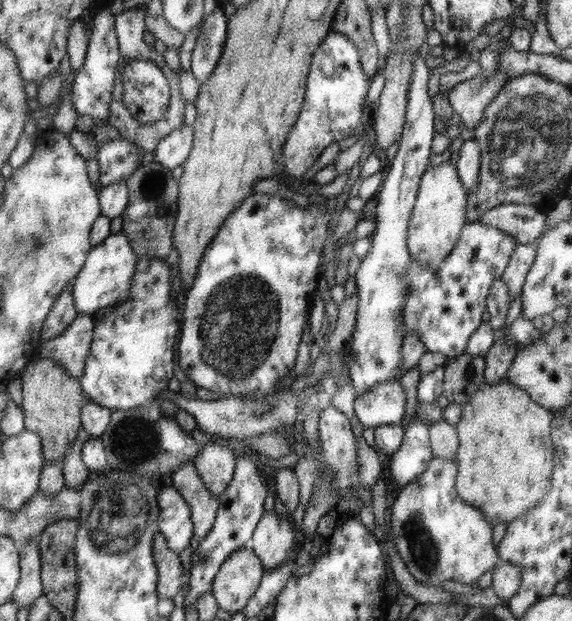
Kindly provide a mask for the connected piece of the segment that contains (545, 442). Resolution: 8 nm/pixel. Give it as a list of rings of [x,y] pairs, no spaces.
[[[504,378],[498,384],[483,381],[472,399],[462,404],[462,416],[456,424],[460,436],[460,448],[453,460],[458,464],[456,489],[464,501],[485,513],[490,524],[512,523],[519,516],[534,508],[552,490],[555,448],[550,440],[552,410],[544,410],[528,392]]]

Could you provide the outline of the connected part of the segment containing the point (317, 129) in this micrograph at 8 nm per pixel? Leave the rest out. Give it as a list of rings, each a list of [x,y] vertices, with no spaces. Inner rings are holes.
[[[331,30],[321,46],[313,52],[313,64],[309,70],[309,78],[305,88],[305,102],[298,115],[296,126],[288,134],[285,140],[285,146],[282,147],[281,163],[283,170],[276,178],[283,181],[282,176],[296,176],[302,178],[304,172],[316,162],[316,158],[320,156],[320,152],[330,146],[332,142],[340,142],[357,131],[360,124],[360,116],[362,116],[362,104],[366,100],[366,92],[368,92],[368,74],[364,71],[363,62],[361,61],[360,49],[342,32],[334,32]]]

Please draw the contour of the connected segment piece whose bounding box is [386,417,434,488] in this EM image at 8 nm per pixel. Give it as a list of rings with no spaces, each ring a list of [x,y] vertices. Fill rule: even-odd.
[[[414,417],[412,422],[402,427],[405,431],[403,443],[386,462],[390,474],[388,480],[396,488],[412,483],[434,458],[429,439],[429,425]]]

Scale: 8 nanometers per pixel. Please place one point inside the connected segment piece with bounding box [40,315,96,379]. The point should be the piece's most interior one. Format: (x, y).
(71, 348)

